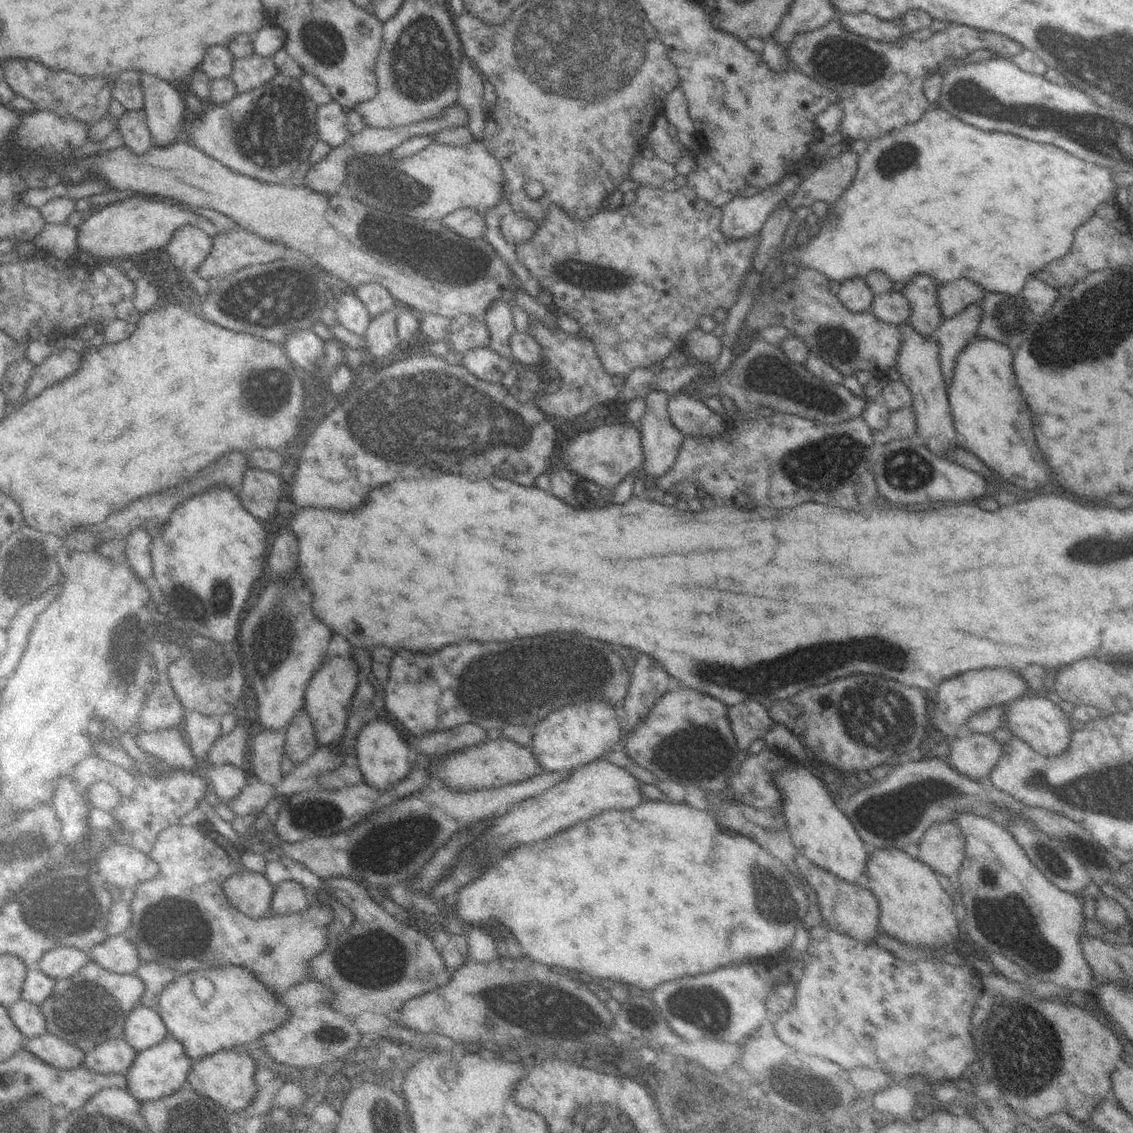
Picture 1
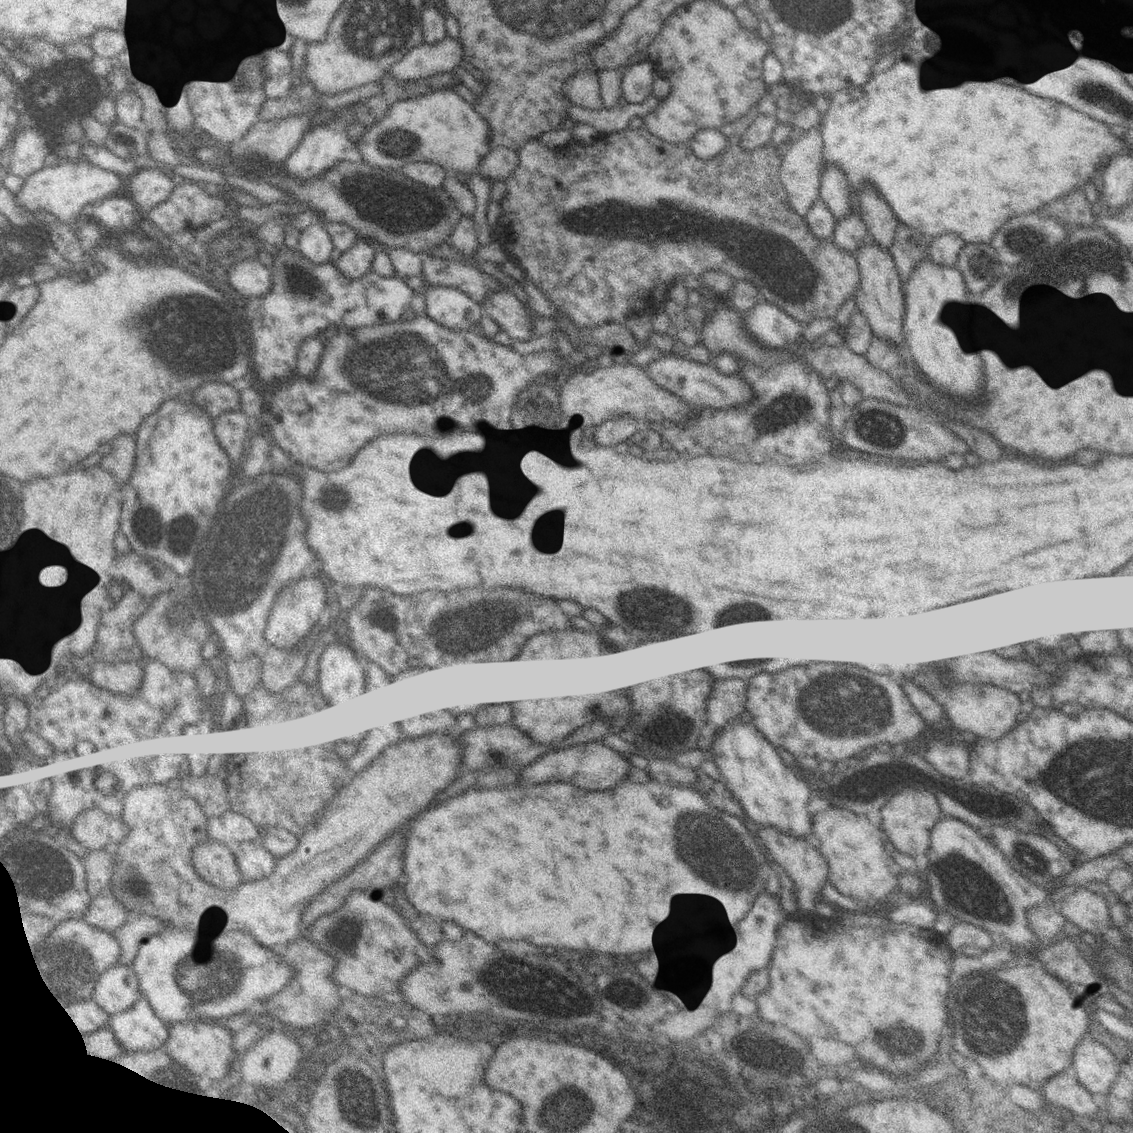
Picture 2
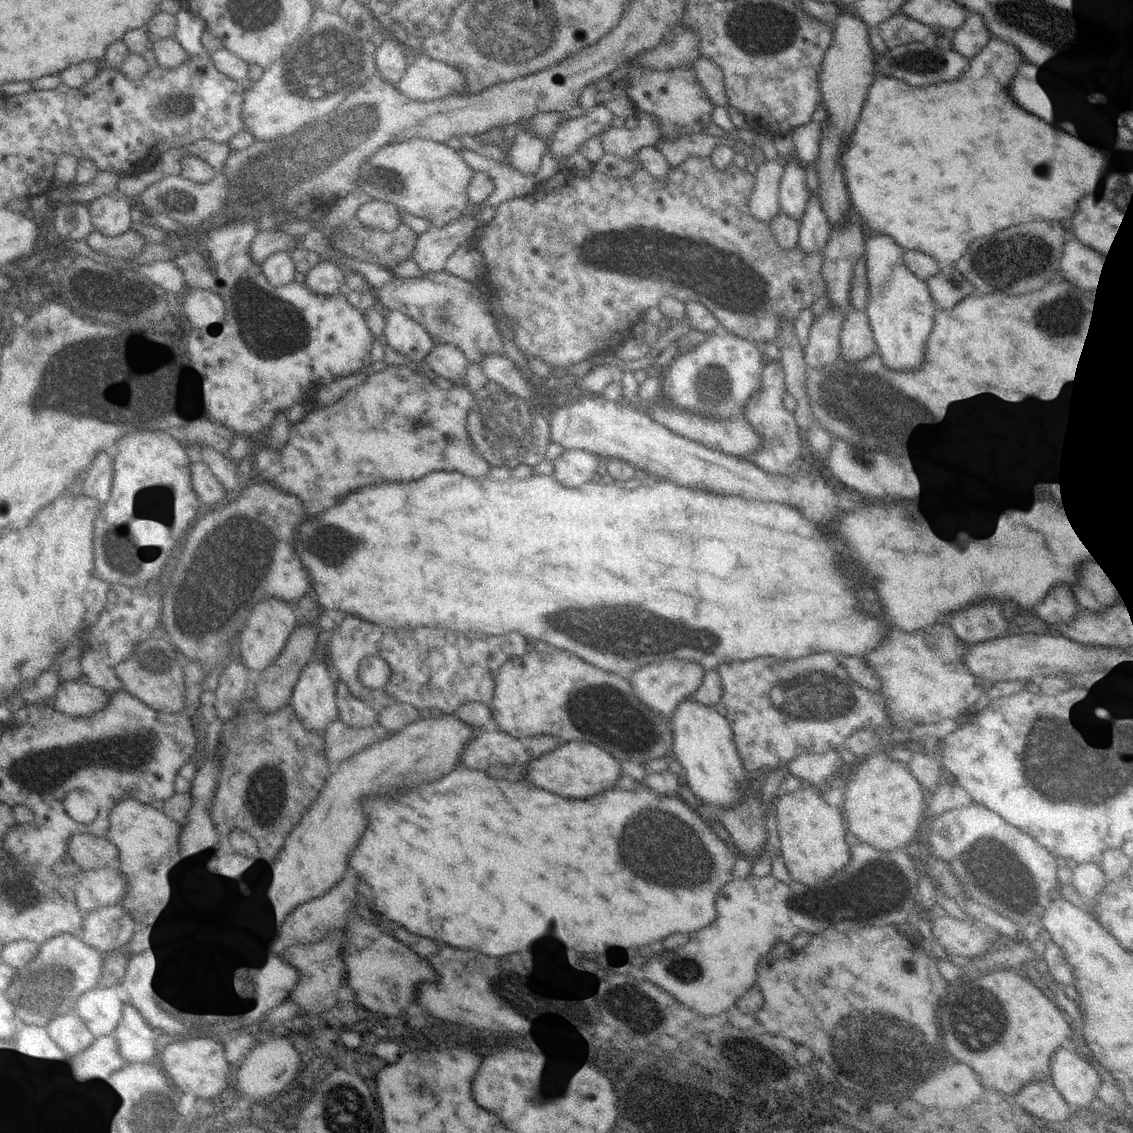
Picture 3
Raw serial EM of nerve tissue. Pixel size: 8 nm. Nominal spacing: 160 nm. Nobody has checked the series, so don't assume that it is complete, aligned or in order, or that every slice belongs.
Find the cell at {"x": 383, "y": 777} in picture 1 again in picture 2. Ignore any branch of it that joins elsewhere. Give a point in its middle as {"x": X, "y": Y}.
{"x": 340, "y": 675}

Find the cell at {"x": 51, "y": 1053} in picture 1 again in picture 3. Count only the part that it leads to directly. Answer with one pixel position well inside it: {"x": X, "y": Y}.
{"x": 34, "y": 1047}

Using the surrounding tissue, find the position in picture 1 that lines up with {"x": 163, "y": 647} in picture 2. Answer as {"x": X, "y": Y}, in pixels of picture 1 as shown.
{"x": 201, "y": 700}

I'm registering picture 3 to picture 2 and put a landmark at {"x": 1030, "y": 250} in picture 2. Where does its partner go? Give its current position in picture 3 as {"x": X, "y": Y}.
{"x": 994, "y": 268}

